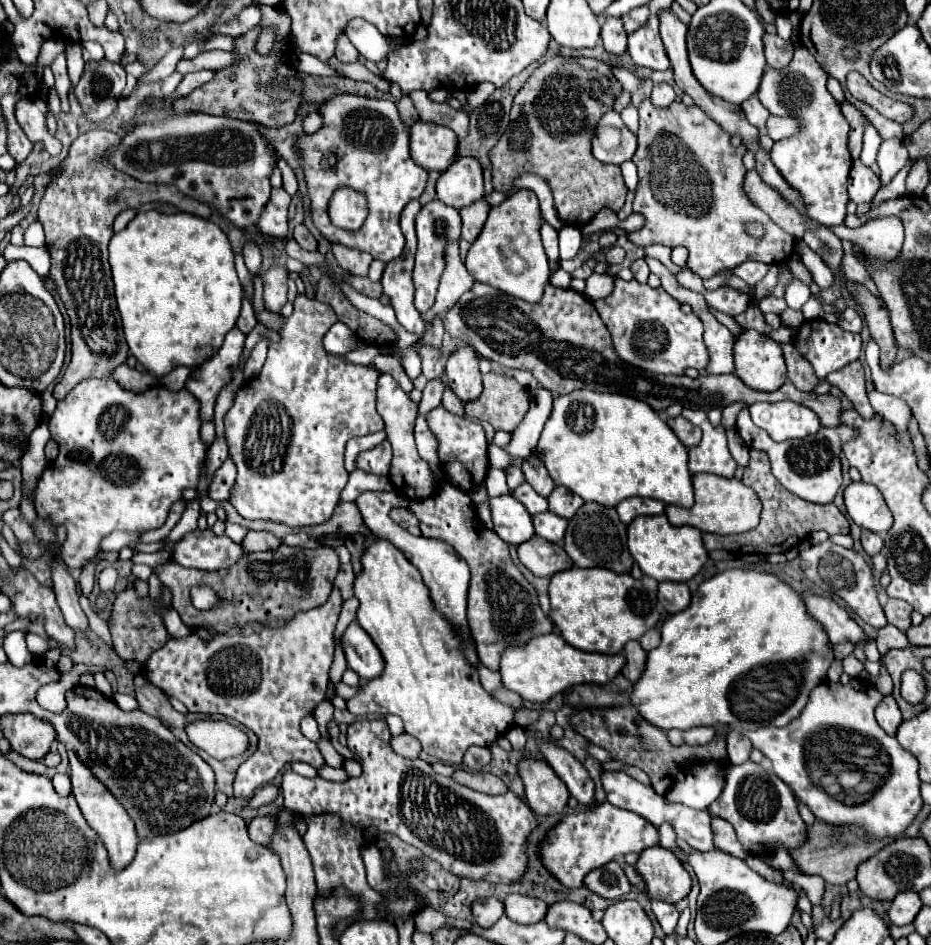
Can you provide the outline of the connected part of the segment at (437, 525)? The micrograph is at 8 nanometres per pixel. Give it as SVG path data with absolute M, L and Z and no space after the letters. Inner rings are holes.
M443 481L431 497L415 499L409 503L409 507L419 519L421 533L425 537L439 537L455 545L455 551L471 569L467 619L471 635L477 643L479 659L487 669L499 671L501 655L507 647L525 647L533 637L551 631L551 623L539 607L537 591L511 561L507 543L501 541L493 529L481 525L469 493L463 493L451 483Z

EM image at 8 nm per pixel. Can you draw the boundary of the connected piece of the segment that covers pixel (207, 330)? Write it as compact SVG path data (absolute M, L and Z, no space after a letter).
M155 209L139 211L137 217L133 221L129 221L129 225L123 231L119 231L119 233L115 233L111 237L111 241L109 241L109 263L111 263L111 271L113 271L117 309L121 313L121 321L123 321L123 331L125 331L127 345L129 345L131 353L137 357L137 361L147 371L151 371L151 373L155 373L155 375L161 377L161 375L167 375L169 371L173 371L179 365L199 365L199 363L205 363L207 359L211 359L219 351L225 333L235 327L235 321L237 321L237 317L241 313L241 283L237 279L237 271L235 271L233 251L231 251L229 239L223 233L223 229L217 227L213 221L195 217L191 213L173 213L173 215L167 215L167 213L159 213Z

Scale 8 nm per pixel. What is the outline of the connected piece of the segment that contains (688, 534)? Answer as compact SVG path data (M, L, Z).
M665 515L635 517L633 523L627 527L627 545L643 575L657 581L685 583L693 579L709 559L701 531L695 527L673 527L669 525Z

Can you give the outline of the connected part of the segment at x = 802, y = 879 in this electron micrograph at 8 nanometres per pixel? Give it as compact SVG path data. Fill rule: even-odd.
M783 871L783 879L785 883L793 883L797 885L813 905L819 905L823 899L823 891L825 891L825 881L819 879L817 875L799 875L793 871Z

